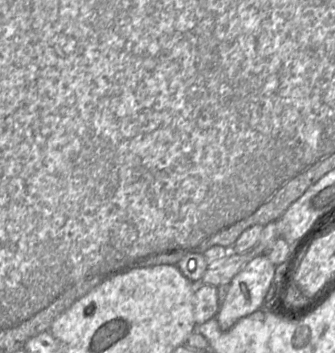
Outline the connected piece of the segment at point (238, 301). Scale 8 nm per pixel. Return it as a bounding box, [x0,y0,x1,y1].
[216,255,276,331]

